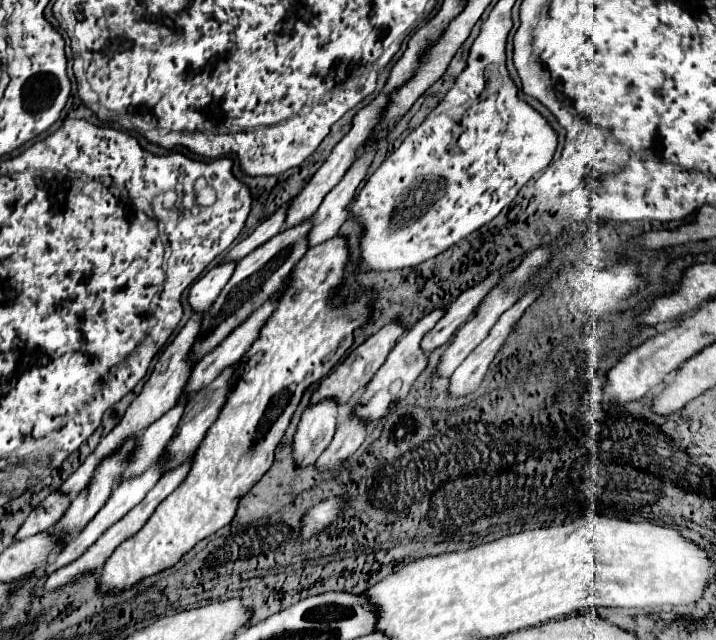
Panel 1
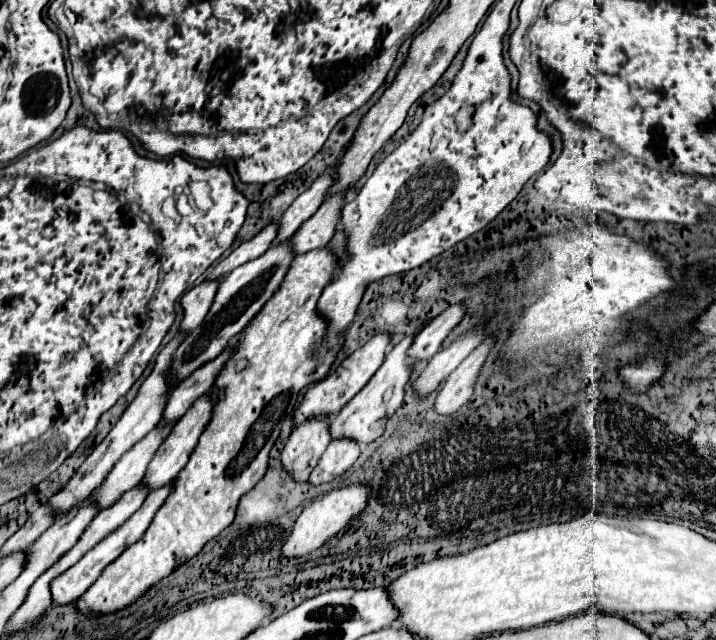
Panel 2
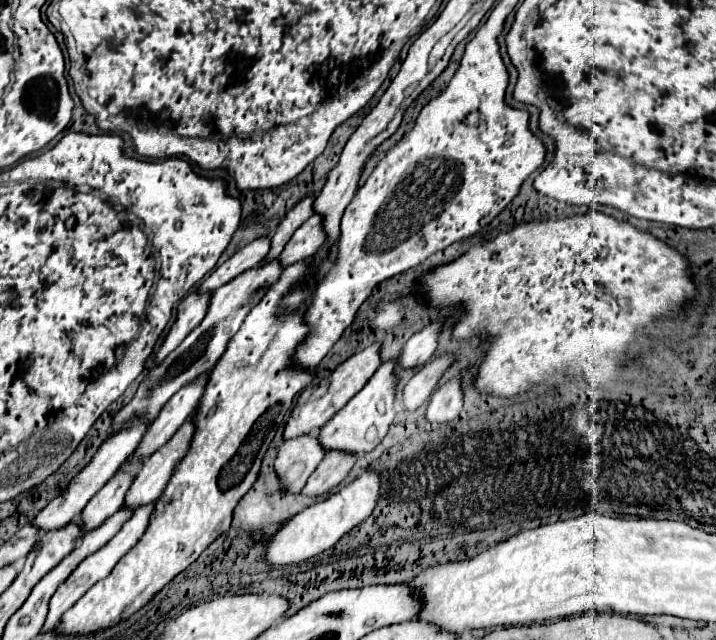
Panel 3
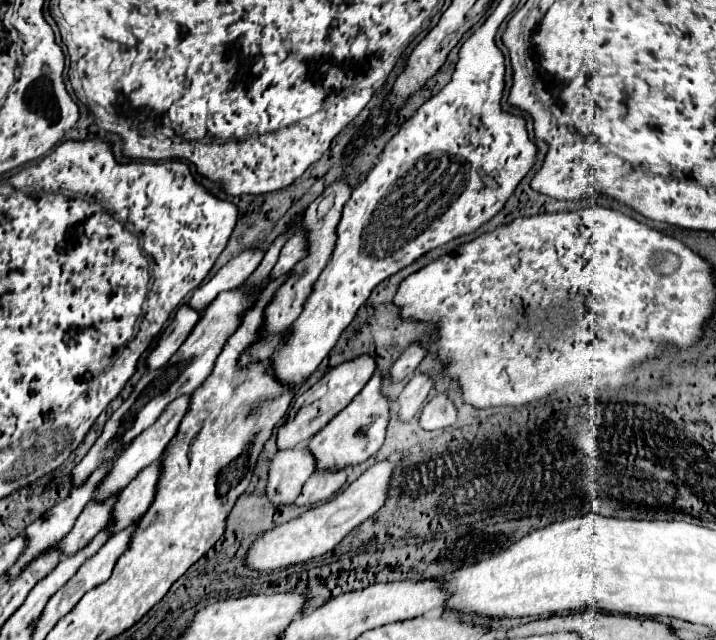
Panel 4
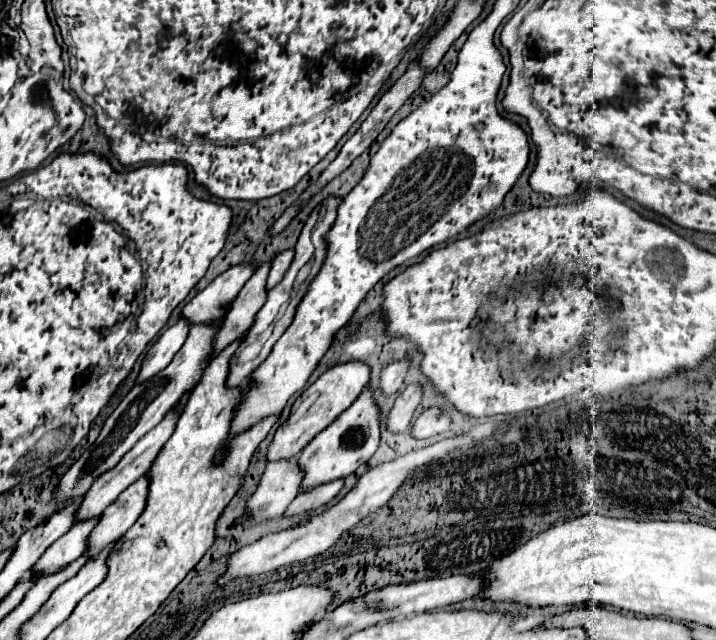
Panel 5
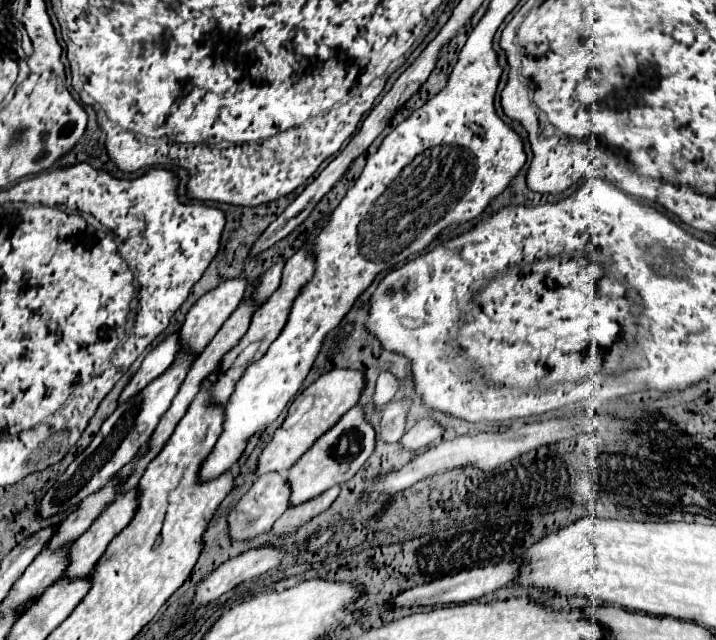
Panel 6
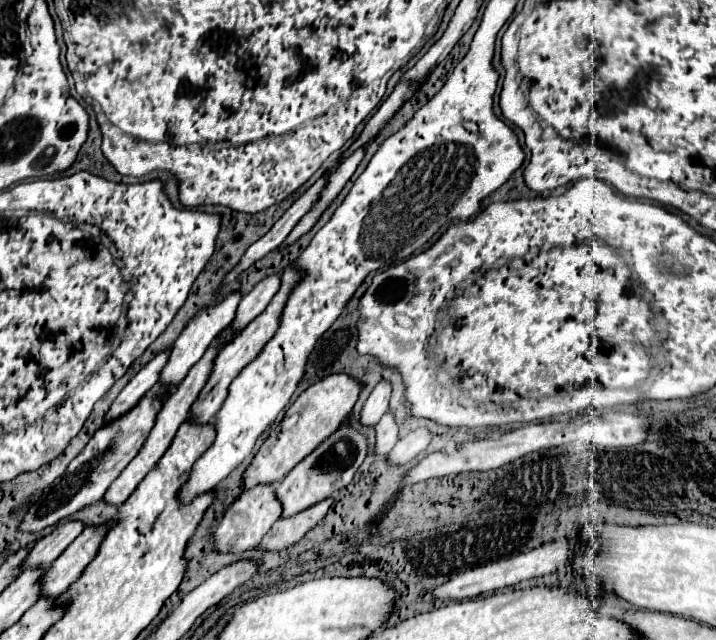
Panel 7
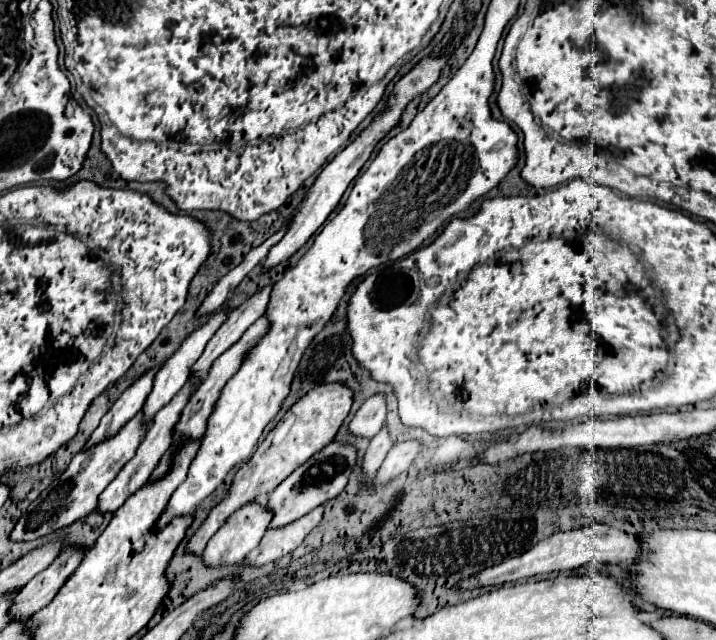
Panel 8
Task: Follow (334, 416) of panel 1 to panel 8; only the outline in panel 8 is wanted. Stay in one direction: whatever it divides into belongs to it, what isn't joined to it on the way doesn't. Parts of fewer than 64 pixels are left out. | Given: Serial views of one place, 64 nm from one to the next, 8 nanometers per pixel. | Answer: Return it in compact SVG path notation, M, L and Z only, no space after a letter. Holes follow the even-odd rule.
M252 500L252 502L244 504L234 514L230 514L228 520L220 526L220 530L210 538L210 542L206 544L206 550L204 550L204 562L206 564L236 564L236 562L244 560L246 554L252 548L256 548L256 544L260 544L264 532L268 530L270 520L272 520L272 510L264 502Z

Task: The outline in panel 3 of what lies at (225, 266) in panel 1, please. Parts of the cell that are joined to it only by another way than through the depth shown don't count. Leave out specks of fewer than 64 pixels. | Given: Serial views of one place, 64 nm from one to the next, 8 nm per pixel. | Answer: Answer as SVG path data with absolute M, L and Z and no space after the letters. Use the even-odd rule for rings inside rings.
M190 292L184 300L180 300L178 318L170 328L170 334L166 336L160 352L156 352L154 356L156 364L160 364L164 356L172 352L172 348L176 348L176 344L180 344L180 340L184 340L184 336L188 336L188 332L192 332L202 322L202 318L206 316L208 304L210 304L210 294L200 294L200 292Z

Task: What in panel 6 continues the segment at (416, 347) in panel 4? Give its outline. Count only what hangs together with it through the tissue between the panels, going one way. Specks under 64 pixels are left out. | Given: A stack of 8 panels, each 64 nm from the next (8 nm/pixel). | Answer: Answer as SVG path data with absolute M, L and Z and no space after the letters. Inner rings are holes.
M380 372L376 382L376 394L374 394L376 406L388 404L394 398L396 390L398 390L398 378L392 372Z

